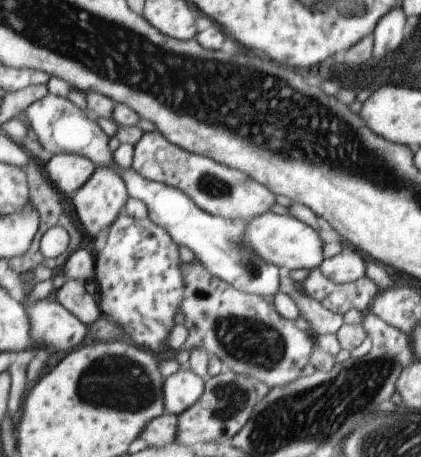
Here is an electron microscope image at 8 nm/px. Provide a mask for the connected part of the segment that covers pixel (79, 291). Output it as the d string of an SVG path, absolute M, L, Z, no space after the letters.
M68 279L58 290L56 302L71 311L86 325L94 325L102 318L99 304L86 292L85 282Z

